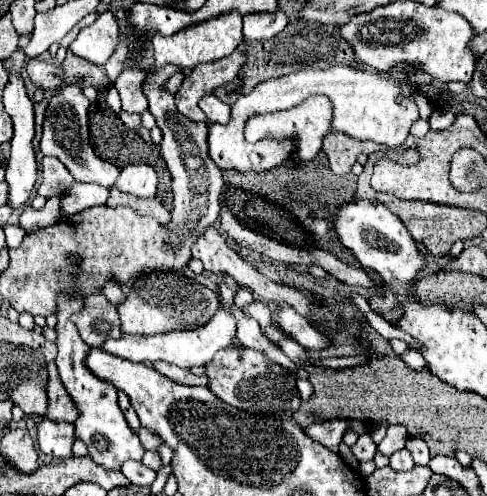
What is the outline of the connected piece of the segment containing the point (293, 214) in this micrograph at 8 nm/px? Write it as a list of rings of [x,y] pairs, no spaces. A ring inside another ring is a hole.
[[[319,152],[311,162],[287,162],[269,172],[223,172],[223,180],[223,200],[227,200],[231,214],[235,214],[235,218],[245,226],[259,234],[267,234],[269,238],[285,240],[289,246],[329,250],[339,260],[359,266],[359,260],[353,256],[353,252],[339,244],[333,228],[333,212],[341,202],[353,198],[357,176],[333,174],[327,154]]]

